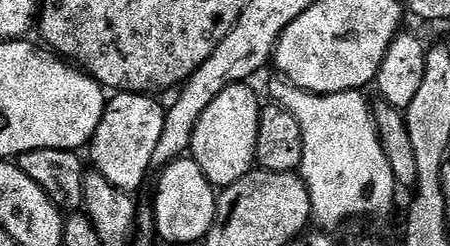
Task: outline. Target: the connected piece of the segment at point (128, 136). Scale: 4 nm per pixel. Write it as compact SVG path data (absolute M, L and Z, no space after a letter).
M117 92L105 103L105 111L99 120L99 128L93 133L91 151L96 173L102 174L115 188L126 192L137 192L145 182L153 166L155 148L159 136L163 136L165 123L164 105L156 102L156 97L148 94Z

